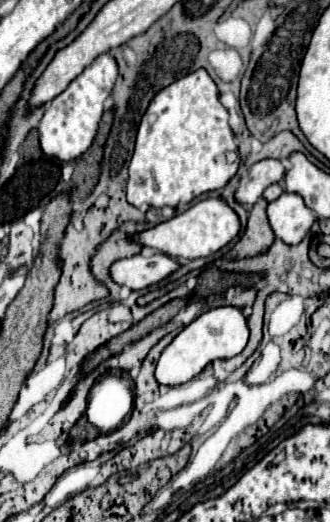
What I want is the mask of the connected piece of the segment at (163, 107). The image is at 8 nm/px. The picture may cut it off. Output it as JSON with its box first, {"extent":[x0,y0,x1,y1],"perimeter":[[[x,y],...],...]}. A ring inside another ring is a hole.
{"extent":[127,69,239,207],"perimeter":[[[205,69],[187,73],[185,77],[175,79],[169,87],[161,89],[151,99],[137,129],[135,151],[129,163],[127,201],[135,207],[177,207],[179,203],[189,203],[203,193],[225,187],[239,167],[239,151],[227,117],[227,109],[219,103],[217,85]]]}

